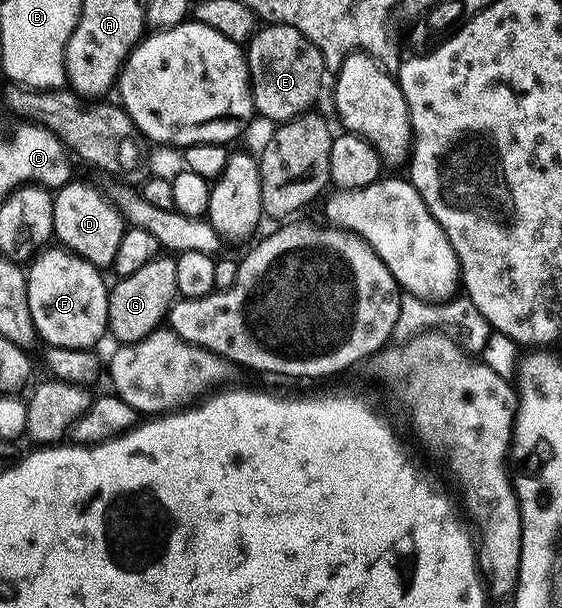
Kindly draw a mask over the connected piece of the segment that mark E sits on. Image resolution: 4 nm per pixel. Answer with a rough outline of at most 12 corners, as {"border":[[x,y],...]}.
{"border":[[290,25],[261,26],[246,44],[257,116],[311,112],[322,53]]}

